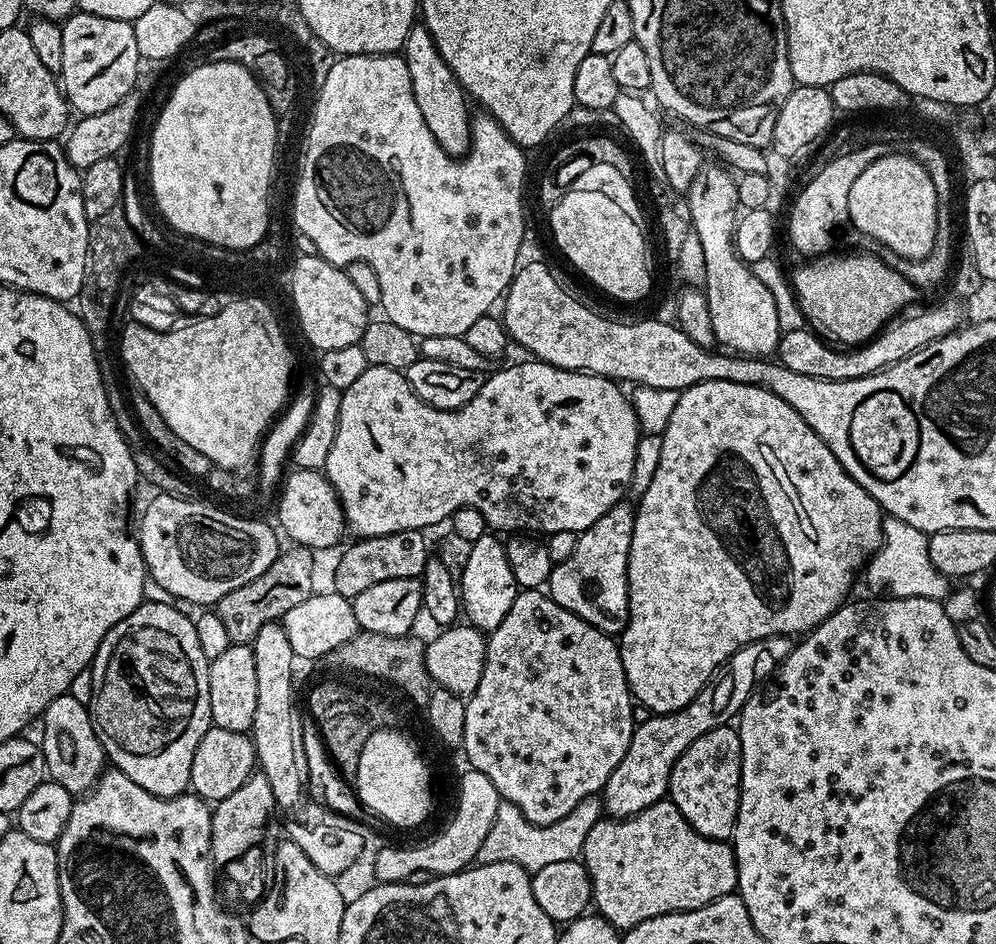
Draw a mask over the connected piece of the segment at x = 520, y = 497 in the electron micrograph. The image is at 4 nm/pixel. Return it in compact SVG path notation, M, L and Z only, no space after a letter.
M528 358L525 364L512 364L509 368L502 369L501 372L494 372L485 379L482 390L478 390L478 394L474 394L474 398L470 398L470 402L466 402L466 406L455 408L454 410L442 410L441 408L435 408L426 402L422 402L422 398L418 398L418 394L414 394L414 390L408 385L408 380L404 376L403 371L398 368L370 366L364 371L362 378L358 378L358 382L354 382L354 386L343 389L340 398L340 417L336 423L336 437L332 443L330 458L326 465L326 475L328 481L335 486L336 491L340 494L340 503L344 507L345 523L351 533L354 531L357 537L363 538L365 536L385 536L388 533L405 532L407 529L414 529L416 531L426 530L428 526L438 524L442 520L447 521L458 508L476 508L486 518L489 529L499 530L501 533L506 532L504 534L520 534L523 532L528 534L540 534L538 532L544 532L543 534L551 534L554 532L574 532L579 534L585 532L590 526L594 526L594 522L598 522L598 518L602 518L602 514L606 514L615 504L619 504L625 499L624 491L627 490L628 483L631 482L632 475L636 472L636 451L640 448L642 431L639 418L637 418L633 408L633 401L627 395L624 397L624 392L620 389L623 387L617 381L609 380L607 376L593 376L590 372L572 372L569 368L556 368L553 364L545 364L544 361L535 358Z

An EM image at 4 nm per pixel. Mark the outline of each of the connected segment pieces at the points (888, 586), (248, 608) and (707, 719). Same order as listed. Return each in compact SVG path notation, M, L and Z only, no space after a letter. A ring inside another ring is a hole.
M895 518L885 519L884 543L867 561L863 576L865 582L868 583L869 590L872 591L869 593L887 594L892 598L917 596L918 598L943 601L950 592L949 577L943 576L932 561L929 533Z
M292 546L281 551L273 562L258 578L243 584L216 601L214 611L222 618L222 626L226 626L229 641L234 644L251 645L264 624L279 621L290 610L290 606L298 606L305 598L313 595L312 571L316 568L313 549Z
M769 636L766 640L745 644L727 661L726 667L719 673L720 681L716 685L713 683L703 693L704 704L693 702L681 711L656 714L648 718L652 720L646 721L645 724L637 723L628 753L622 758L622 762L618 762L614 774L610 774L602 792L602 797L604 796L605 802L608 803L607 815L612 818L635 816L643 808L649 808L650 805L665 799L669 791L668 779L676 760L693 740L707 732L710 726L727 721L727 716L735 717L757 687L756 680L762 679L763 676L771 677L777 671L778 662L784 661L793 647L793 641L787 636Z

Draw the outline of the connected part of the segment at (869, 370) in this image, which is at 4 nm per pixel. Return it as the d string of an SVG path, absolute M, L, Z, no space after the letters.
M932 304L929 308L916 307L909 306L900 315L892 317L881 328L879 334L873 336L868 343L852 346L847 350L833 346L808 328L783 333L776 351L779 363L786 365L790 370L797 371L798 374L806 374L810 378L823 380L866 378L892 364L902 362L919 348L926 347L938 338L949 336L961 327L960 312L952 304Z

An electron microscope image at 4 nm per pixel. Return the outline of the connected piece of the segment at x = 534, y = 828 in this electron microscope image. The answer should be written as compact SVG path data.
M511 802L501 803L496 811L494 826L490 834L486 834L484 844L480 847L479 859L486 864L493 864L499 860L512 860L528 869L529 873L542 870L550 862L562 862L573 859L583 849L584 838L592 825L596 823L598 813L592 802L579 804L570 814L566 814L553 824L531 824L520 809Z

